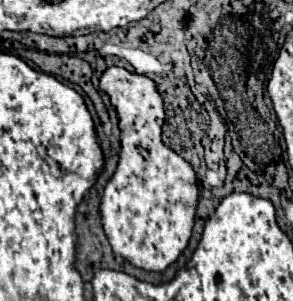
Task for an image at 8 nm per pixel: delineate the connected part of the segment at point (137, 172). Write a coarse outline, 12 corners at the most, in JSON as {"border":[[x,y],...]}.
{"border":[[111,66],[119,166],[103,190],[115,254],[163,272],[183,254],[197,174],[161,140],[151,78]]}

